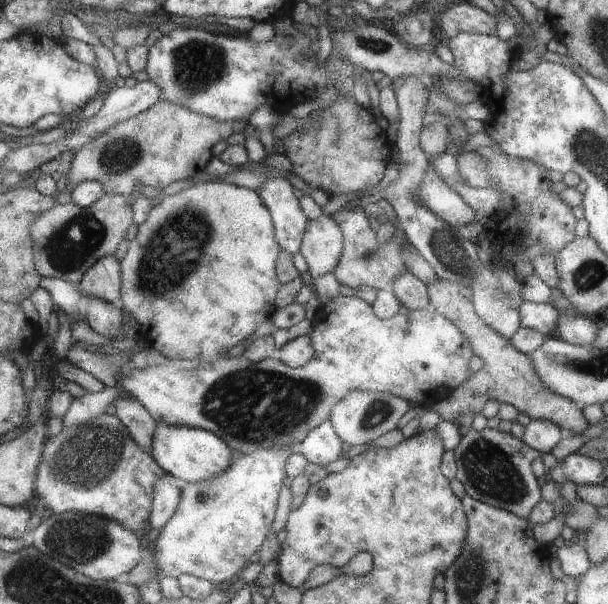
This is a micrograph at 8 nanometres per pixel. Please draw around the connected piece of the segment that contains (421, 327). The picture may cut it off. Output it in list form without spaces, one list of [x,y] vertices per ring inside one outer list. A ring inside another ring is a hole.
[[[338,295],[316,310],[311,329],[309,339],[313,345],[313,358],[301,367],[289,367],[274,356],[257,363],[238,355],[226,355],[210,362],[170,359],[159,365],[136,368],[129,360],[121,366],[116,383],[136,397],[158,423],[211,430],[225,439],[232,450],[246,454],[276,445],[296,448],[310,429],[328,421],[334,404],[354,389],[390,393],[414,405],[428,407],[470,376],[467,362],[473,354],[468,341],[453,322],[429,307],[404,314],[394,313],[382,320],[375,317],[370,305],[362,299]]]

